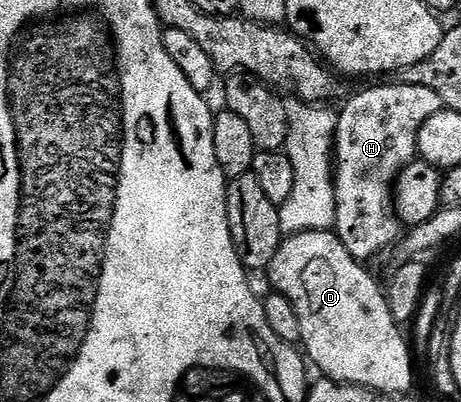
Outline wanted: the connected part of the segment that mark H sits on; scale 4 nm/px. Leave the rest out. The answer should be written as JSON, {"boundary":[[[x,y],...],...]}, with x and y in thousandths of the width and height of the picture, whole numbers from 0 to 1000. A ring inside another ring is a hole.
{"boundary":[[[859,199],[852,214],[807,214],[800,224],[790,224],[783,234],[768,236],[746,266],[735,266],[733,291],[729,296],[729,348],[725,356],[725,440],[729,445],[729,560],[725,565],[725,580],[751,617],[751,627],[759,627],[759,637],[768,637],[777,647],[798,647],[790,642],[807,642],[813,632],[824,632],[831,622],[846,619],[859,600],[859,609],[870,600],[872,555],[868,540],[859,535],[855,455],[868,440],[870,423],[881,420],[889,405],[905,400],[902,341],[915,318],[915,308],[924,308],[924,299],[933,299],[933,289],[941,289],[941,279],[959,271],[965,271],[963,251],[954,246],[950,229],[941,229],[941,219],[915,219],[898,209],[881,209],[872,199]]]}

